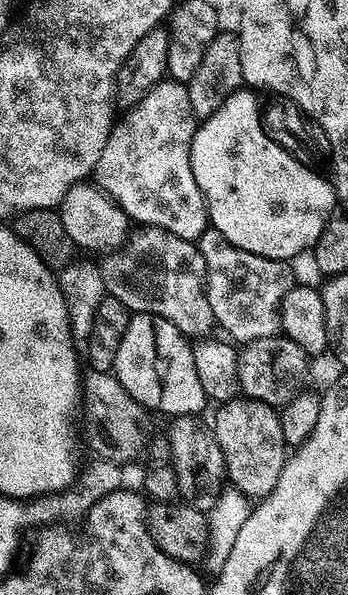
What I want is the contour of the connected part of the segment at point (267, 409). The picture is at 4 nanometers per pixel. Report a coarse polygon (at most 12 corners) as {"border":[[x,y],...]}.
{"border":[[243,396],[210,429],[227,479],[249,499],[277,486],[288,445],[279,411]]}

